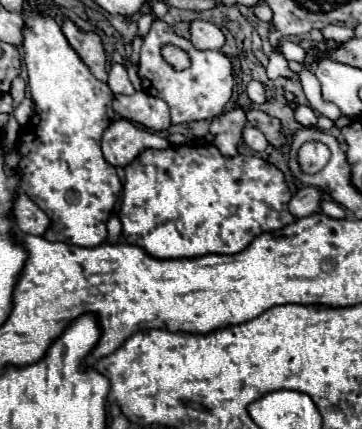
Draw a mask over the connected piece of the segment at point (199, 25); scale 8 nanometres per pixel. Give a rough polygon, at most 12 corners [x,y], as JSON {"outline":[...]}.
{"outline":[[206,20],[190,22],[190,40],[202,50],[220,50],[224,32]]}

